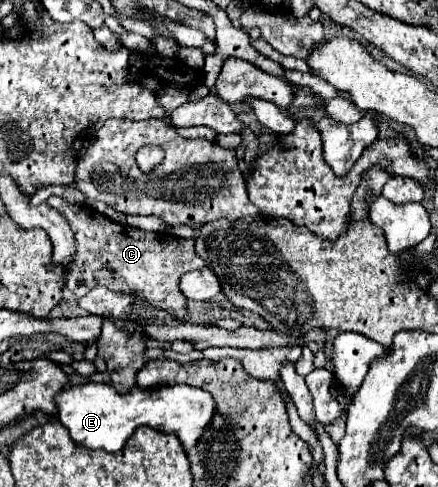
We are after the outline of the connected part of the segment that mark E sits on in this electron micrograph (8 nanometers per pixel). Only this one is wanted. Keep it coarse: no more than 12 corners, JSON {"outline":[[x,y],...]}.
{"outline":[[189,384],[119,394],[61,390],[57,420],[77,444],[121,450],[139,426],[197,446],[217,414]]}

